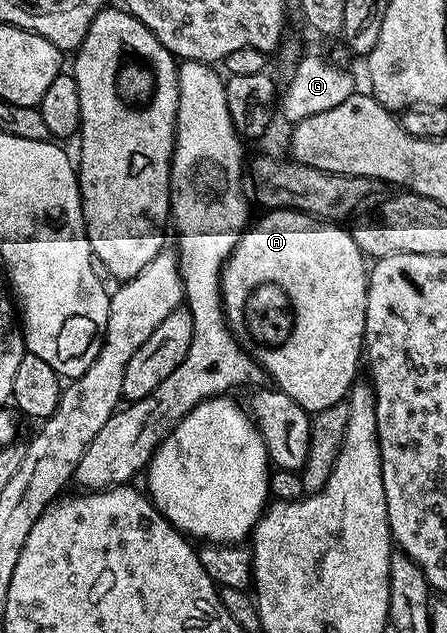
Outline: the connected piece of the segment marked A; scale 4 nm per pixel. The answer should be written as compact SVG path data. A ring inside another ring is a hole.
M290 208L269 210L261 221L254 223L241 233L241 240L235 250L225 261L221 269L221 306L225 310L225 320L243 351L264 368L266 377L281 391L287 393L299 406L312 414L319 410L327 410L327 406L342 403L348 397L349 389L353 387L357 376L357 363L363 360L363 341L365 339L365 299L367 298L367 257L355 242L352 231L337 222L326 222L309 216L307 213L293 211Z

